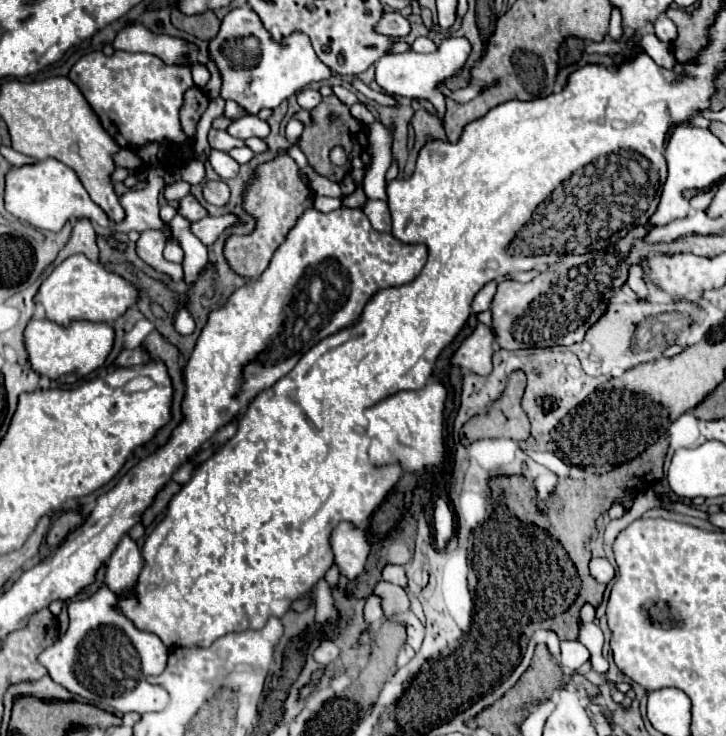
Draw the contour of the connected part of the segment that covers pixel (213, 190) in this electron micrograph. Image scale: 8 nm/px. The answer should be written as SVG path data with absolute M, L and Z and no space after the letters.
M208 181L208 183L204 183L202 193L204 193L204 199L208 203L218 205L218 207L222 207L224 201L228 201L228 195L230 195L228 185L224 181Z

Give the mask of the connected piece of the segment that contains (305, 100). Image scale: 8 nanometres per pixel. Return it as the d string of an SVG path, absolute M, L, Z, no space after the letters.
M304 89L304 91L300 91L298 93L298 105L302 107L302 109L314 109L318 103L320 103L320 93L318 91L314 91L314 89Z

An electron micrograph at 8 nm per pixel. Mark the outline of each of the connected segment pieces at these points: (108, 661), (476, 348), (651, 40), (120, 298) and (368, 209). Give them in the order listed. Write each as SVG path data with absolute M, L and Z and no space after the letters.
M106 583L92 597L72 601L68 605L68 631L42 651L38 661L56 683L64 685L86 703L110 707L120 713L162 711L168 703L168 693L160 685L152 685L148 677L156 677L164 671L168 649L156 635L138 631L122 613L114 611L114 605L116 595Z
M478 325L476 331L458 347L450 363L460 367L464 373L490 375L492 371L492 353L494 353L494 333L488 325Z
M644 33L644 35L640 35L638 45L640 45L660 67L670 69L670 67L674 65L674 53L670 51L668 43L662 43L662 41L656 37L656 33Z
M72 255L56 265L34 295L34 303L44 305L46 319L62 327L70 325L72 321L112 323L124 315L126 309L136 303L136 299L138 293L132 285L128 285L120 275L106 271L102 263L94 263L84 255Z
M366 201L362 205L362 211L368 215L372 227L376 231L390 231L390 211L388 211L388 203L386 201Z

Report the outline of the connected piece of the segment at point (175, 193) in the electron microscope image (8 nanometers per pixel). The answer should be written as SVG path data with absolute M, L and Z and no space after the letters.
M176 181L174 185L168 187L170 195L166 195L166 199L182 199L188 195L188 189L190 189L190 185L186 181Z

